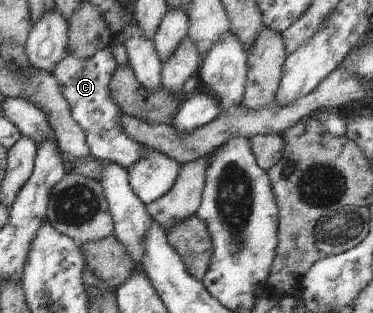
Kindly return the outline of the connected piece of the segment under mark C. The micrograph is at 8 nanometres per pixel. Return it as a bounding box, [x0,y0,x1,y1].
[52,48,143,170]

